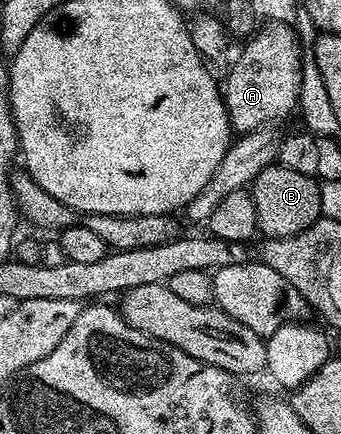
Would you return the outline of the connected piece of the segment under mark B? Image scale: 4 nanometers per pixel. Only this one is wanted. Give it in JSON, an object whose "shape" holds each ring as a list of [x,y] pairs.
{"shape":[[[279,165],[264,167],[250,185],[252,200],[258,209],[259,234],[270,239],[294,237],[314,225],[314,221],[322,215],[320,189],[321,184],[306,173],[298,173],[295,169]]]}

